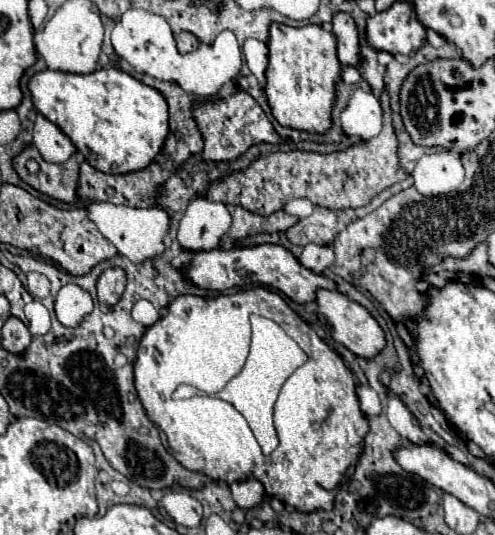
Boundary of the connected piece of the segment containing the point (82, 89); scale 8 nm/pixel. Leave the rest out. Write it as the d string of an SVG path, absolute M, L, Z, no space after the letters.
M99 69L89 75L41 71L29 81L33 105L55 123L97 171L125 175L143 171L163 149L169 135L169 107L161 91L121 69Z

